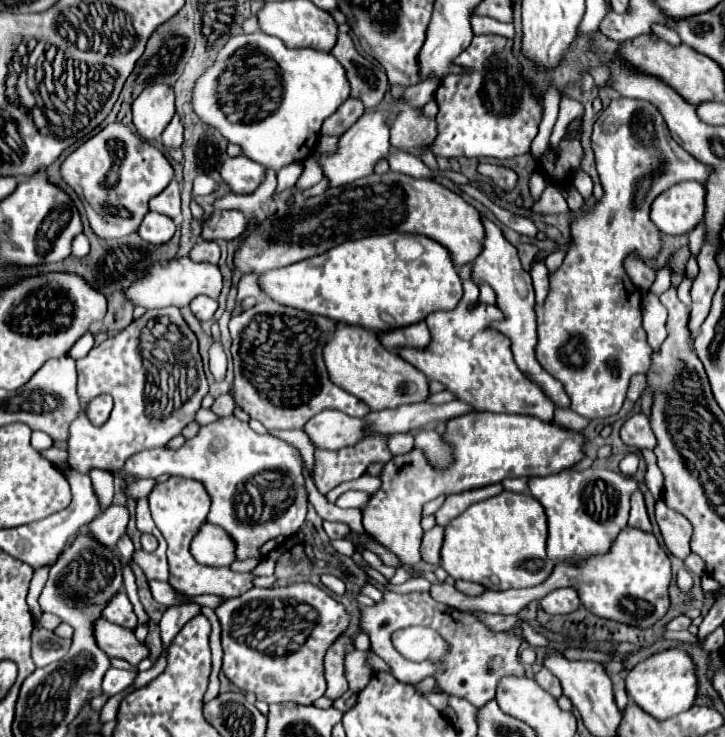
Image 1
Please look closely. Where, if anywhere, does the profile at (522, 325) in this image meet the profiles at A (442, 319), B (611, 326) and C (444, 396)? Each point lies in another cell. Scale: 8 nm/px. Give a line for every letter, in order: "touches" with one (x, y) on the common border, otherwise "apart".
A: touches (514, 359)
B: touches (540, 363)
C: apart

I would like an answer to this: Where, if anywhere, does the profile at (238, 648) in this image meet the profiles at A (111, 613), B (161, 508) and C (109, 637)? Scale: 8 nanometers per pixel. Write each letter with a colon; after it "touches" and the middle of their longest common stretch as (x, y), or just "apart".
A: apart
B: touches (238, 595)
C: apart

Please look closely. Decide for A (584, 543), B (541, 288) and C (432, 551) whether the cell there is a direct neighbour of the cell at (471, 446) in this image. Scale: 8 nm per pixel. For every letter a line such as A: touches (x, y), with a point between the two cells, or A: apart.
A: touches (549, 474)
B: apart
C: touches (419, 547)

